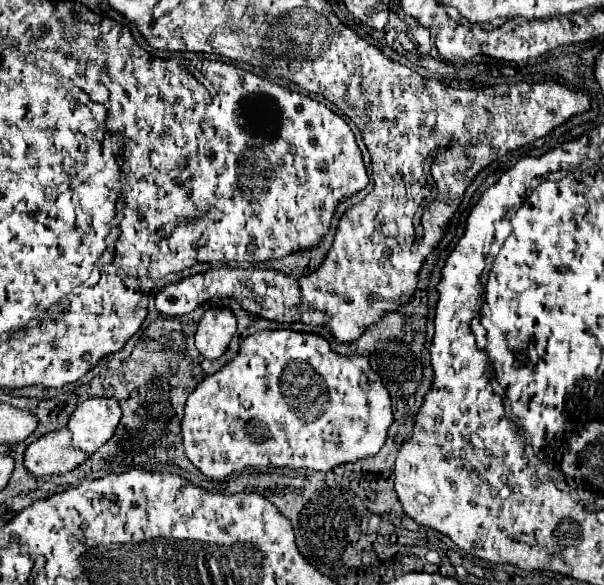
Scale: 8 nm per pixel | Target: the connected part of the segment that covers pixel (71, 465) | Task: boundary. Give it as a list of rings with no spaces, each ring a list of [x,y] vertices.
[[[62,428],[40,436],[32,442],[26,450],[24,464],[32,476],[50,476],[50,474],[64,474],[68,470],[78,468],[88,458],[86,452],[80,452],[72,444],[72,434]]]

